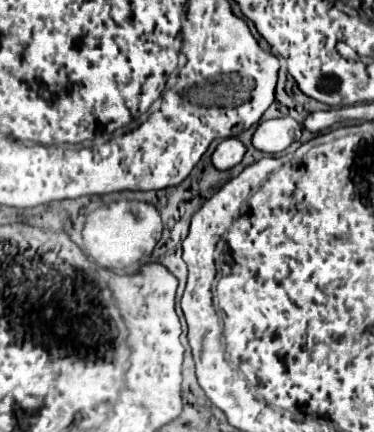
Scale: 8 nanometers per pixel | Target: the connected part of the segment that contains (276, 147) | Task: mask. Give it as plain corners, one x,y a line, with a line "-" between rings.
286,116
286,118
274,118
258,124
252,136
252,144
262,152
278,154
286,150
292,142
300,140
300,136
302,136
302,126
294,118

